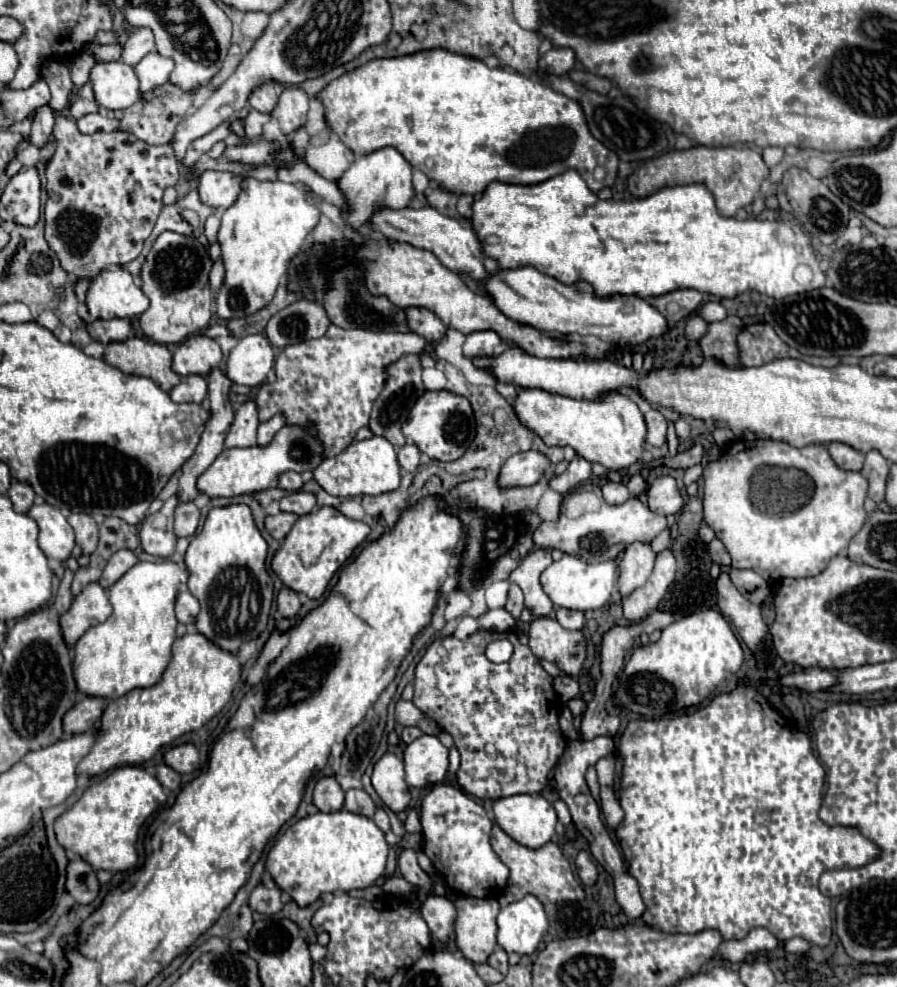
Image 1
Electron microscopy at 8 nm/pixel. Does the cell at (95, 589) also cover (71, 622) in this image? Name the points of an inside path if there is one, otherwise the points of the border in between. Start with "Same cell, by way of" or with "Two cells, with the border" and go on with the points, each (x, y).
Same cell, by way of (81, 606)

